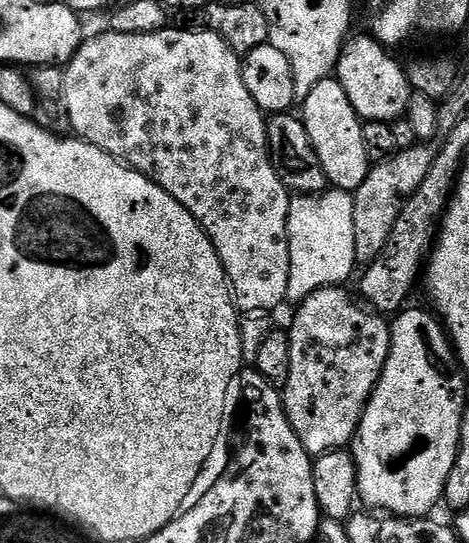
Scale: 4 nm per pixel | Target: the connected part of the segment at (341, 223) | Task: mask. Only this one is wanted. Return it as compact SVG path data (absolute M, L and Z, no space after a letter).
M326 192L295 201L288 216L290 271L286 302L301 304L317 290L341 287L356 269L353 240L353 197L346 192Z

